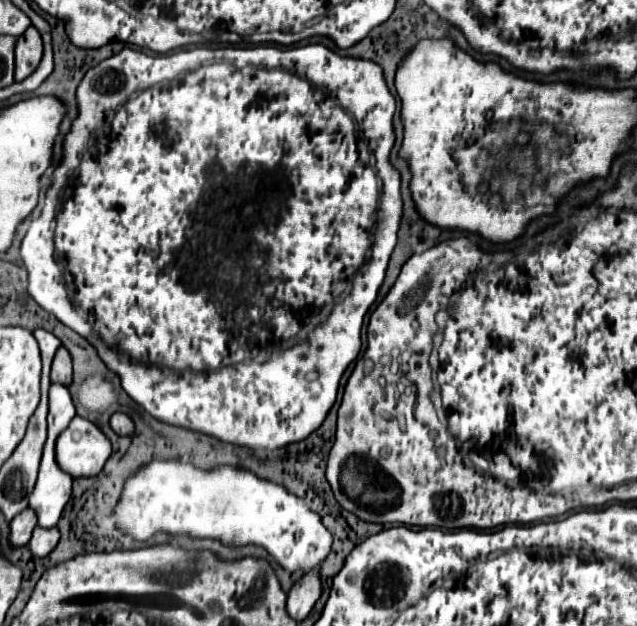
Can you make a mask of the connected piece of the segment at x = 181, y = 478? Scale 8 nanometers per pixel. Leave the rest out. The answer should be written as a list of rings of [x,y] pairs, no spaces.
[[[166,458],[166,460],[150,460],[140,466],[134,474],[130,474],[124,482],[120,498],[114,508],[114,528],[132,540],[146,542],[158,532],[166,532],[170,536],[190,536],[190,538],[212,538],[222,542],[224,546],[242,548],[242,546],[260,546],[264,548],[286,572],[294,574],[296,570],[308,572],[318,568],[328,554],[332,552],[332,534],[322,524],[322,518],[312,512],[312,508],[292,492],[288,492],[282,484],[260,478],[252,470],[240,466],[214,466],[210,470],[198,468],[182,458]]]

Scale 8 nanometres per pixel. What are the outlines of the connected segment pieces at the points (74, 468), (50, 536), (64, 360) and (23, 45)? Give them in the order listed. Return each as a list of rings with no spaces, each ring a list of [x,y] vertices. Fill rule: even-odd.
[[[76,416],[56,440],[56,462],[72,478],[96,476],[112,452],[110,440],[86,418]]]
[[[36,528],[34,534],[32,534],[32,538],[30,538],[30,542],[28,542],[28,548],[30,548],[30,552],[34,556],[44,558],[44,556],[48,556],[54,550],[54,546],[58,544],[58,540],[60,540],[58,528],[48,528],[48,530]]]
[[[60,346],[56,356],[54,356],[52,382],[62,384],[62,386],[70,386],[72,384],[72,358],[70,358],[70,352],[64,346]]]
[[[30,26],[16,42],[16,82],[28,78],[42,60],[42,36]]]

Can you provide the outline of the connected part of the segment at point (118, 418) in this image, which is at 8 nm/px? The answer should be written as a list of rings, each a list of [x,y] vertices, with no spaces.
[[[114,412],[110,418],[110,426],[116,434],[120,436],[130,436],[134,432],[134,422],[130,420],[130,416],[122,414],[122,412]]]

